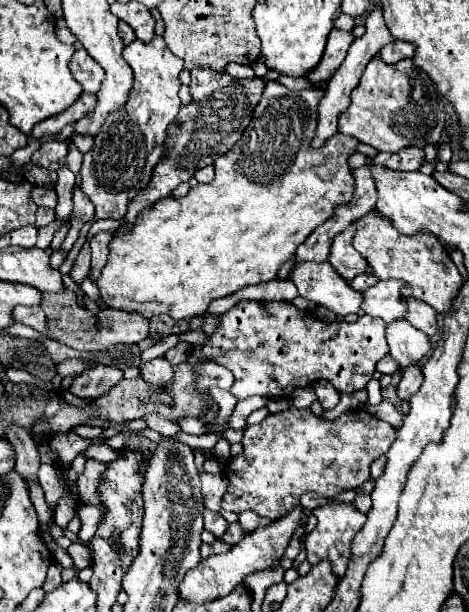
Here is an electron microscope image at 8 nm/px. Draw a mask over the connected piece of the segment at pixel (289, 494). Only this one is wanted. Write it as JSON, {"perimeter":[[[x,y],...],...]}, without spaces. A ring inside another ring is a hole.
{"perimeter":[[[294,406],[278,414],[268,414],[260,424],[248,426],[244,430],[242,454],[230,458],[230,462],[226,464],[224,472],[230,480],[230,486],[222,498],[222,510],[230,510],[236,514],[242,510],[254,510],[256,514],[266,518],[282,518],[298,506],[302,492],[318,492],[324,498],[334,498],[344,490],[354,490],[370,480],[370,464],[378,456],[386,454],[394,440],[396,430],[364,410],[346,412],[336,420],[324,420],[322,416],[312,414],[310,408],[298,410]]]}

